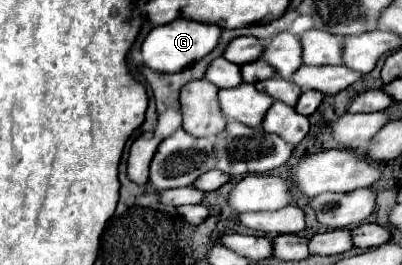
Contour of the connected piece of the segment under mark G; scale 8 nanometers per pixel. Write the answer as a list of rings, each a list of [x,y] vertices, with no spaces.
[[[183,17],[175,19],[173,23],[157,25],[151,29],[151,33],[145,37],[145,41],[141,45],[143,63],[161,73],[183,71],[187,65],[203,59],[207,53],[211,53],[215,49],[215,45],[219,43],[219,33],[221,33],[221,29],[217,25],[197,23],[197,21],[189,21]]]

